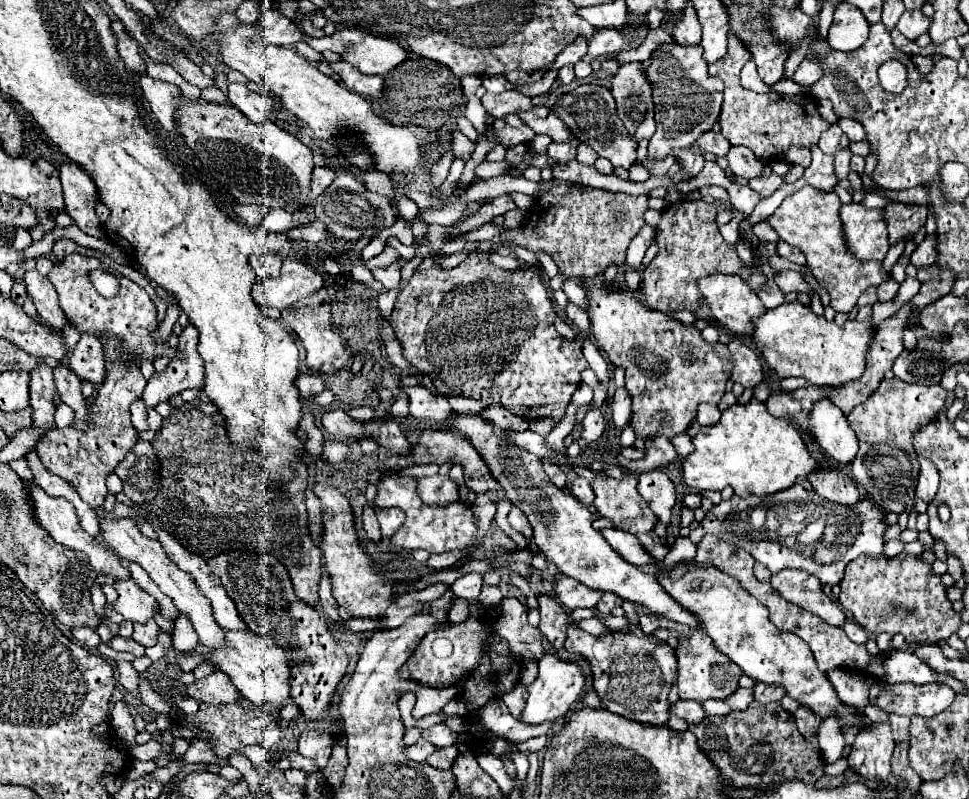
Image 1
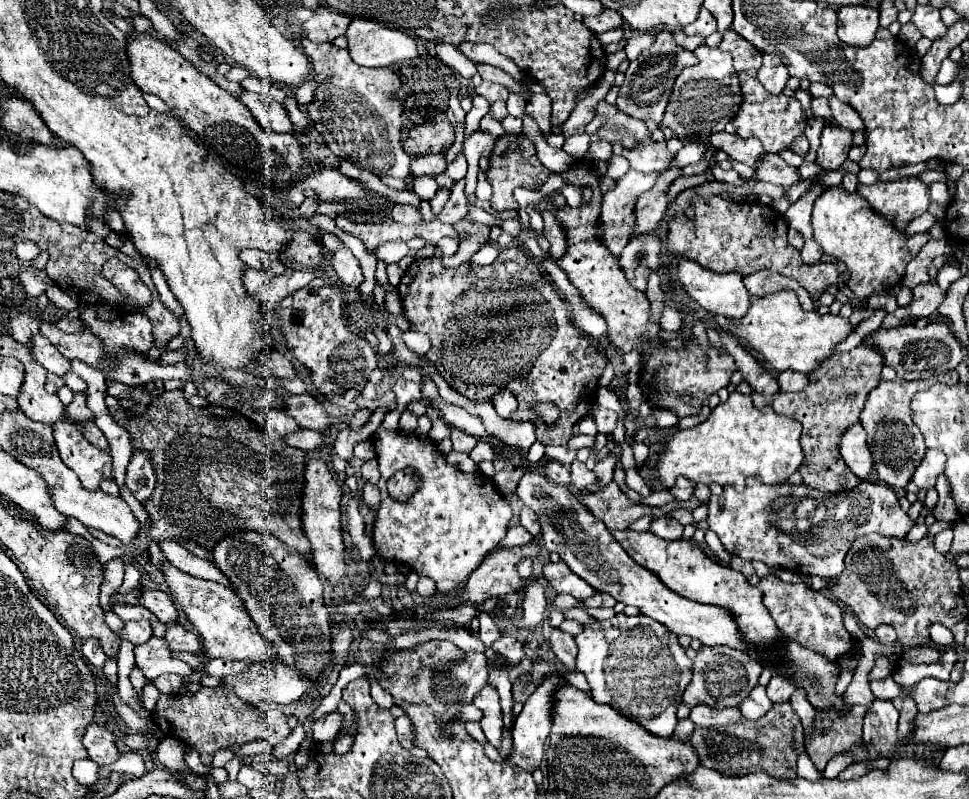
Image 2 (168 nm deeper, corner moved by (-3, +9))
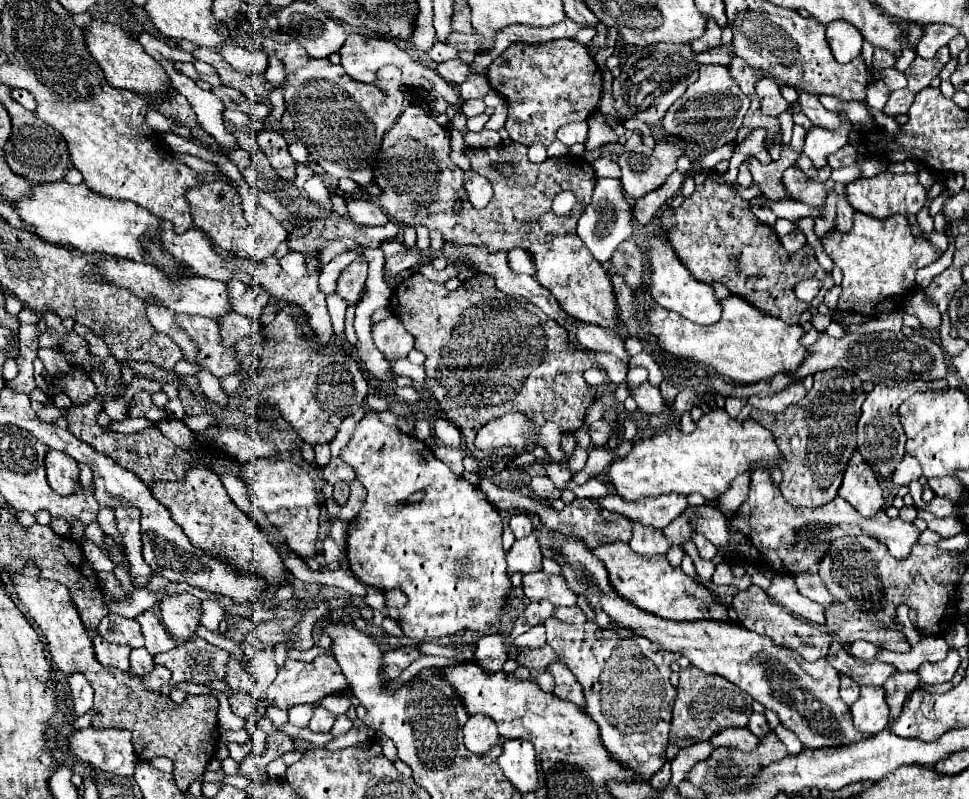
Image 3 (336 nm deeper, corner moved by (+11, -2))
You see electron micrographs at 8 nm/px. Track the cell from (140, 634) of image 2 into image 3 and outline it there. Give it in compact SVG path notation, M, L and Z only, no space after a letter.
M101 636L93 638L93 648L95 648L95 656L103 666L115 666L119 670L129 670L129 646L121 646L121 644L111 644L107 640L103 640Z

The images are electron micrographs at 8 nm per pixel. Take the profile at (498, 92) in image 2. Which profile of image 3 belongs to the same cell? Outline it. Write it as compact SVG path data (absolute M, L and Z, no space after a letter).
M473 74L473 76L469 76L469 78L459 86L459 96L461 96L463 102L473 100L473 98L485 98L485 94L489 92L489 88L491 88L491 86L489 86L487 78Z

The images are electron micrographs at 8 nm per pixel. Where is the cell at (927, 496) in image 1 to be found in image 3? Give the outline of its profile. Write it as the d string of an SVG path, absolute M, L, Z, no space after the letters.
M905 454L903 462L897 466L897 472L893 472L891 480L897 484L897 486L907 486L909 482L913 480L919 480L921 478L921 464L917 464L917 460L913 460L913 456Z

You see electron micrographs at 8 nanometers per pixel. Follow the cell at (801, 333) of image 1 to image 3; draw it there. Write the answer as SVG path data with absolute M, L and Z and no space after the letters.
M729 296L721 300L723 316L719 322L701 326L685 320L677 312L669 312L661 306L653 306L647 312L651 322L649 332L659 338L661 350L679 358L693 358L717 370L717 374L735 380L737 384L755 384L771 380L779 372L795 372L801 362L811 354L801 344L805 330L799 324L787 324L781 318L759 310L741 296Z

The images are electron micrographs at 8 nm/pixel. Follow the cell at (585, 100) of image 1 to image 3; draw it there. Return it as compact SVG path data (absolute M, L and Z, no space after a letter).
M671 142L657 144L651 154L623 152L617 156L617 164L621 168L621 184L631 198L641 198L647 192L659 188L665 178L677 170L675 162L683 154Z

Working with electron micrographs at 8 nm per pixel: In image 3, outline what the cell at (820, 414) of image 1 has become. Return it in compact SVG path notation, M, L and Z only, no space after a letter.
M853 452L847 464L839 496L845 498L851 506L855 506L865 518L873 516L873 512L885 506L883 490L875 472L863 462L863 458L857 452Z

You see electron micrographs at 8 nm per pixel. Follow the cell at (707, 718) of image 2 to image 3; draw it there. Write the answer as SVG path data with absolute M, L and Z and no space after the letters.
M725 728L725 730L719 730L717 734L713 734L709 738L709 742L713 746L729 746L729 748L749 752L749 750L753 750L757 746L759 738L753 736L747 728Z

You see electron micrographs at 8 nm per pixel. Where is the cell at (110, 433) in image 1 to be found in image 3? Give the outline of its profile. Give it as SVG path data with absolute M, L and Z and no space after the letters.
M49 450L45 458L45 466L47 466L49 486L57 494L69 496L75 492L79 482L79 464L73 458L69 458L65 452Z

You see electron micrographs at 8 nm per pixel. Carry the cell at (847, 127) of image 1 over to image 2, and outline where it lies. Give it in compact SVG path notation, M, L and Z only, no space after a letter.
M835 95L829 97L829 107L831 107L831 113L833 113L833 121L839 127L851 129L851 131L863 131L865 129L863 119L859 117L859 113L851 105L839 101Z

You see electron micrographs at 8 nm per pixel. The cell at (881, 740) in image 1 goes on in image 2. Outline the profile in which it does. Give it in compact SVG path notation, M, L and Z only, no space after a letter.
M873 699L871 707L865 713L865 723L863 723L863 741L869 753L879 755L895 747L897 719L899 711L893 707L891 701Z

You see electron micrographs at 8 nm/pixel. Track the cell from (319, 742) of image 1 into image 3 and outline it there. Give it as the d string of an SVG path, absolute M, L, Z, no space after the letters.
M317 706L317 708L315 708L315 714L313 714L311 722L309 722L309 728L311 728L313 732L329 732L331 726L333 726L333 722L335 722L335 716L333 716L329 710Z

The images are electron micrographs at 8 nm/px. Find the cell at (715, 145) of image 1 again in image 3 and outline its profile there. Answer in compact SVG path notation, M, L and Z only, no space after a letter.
M785 150L785 154L781 154L781 158L777 162L771 162L769 166L763 166L755 156L749 156L747 158L747 164L749 164L749 170L751 170L751 176L753 176L753 182L761 188L761 192L767 196L767 198L773 198L773 200L785 200L787 194L785 190L781 188L781 174L799 160L799 154L791 152L791 150Z

